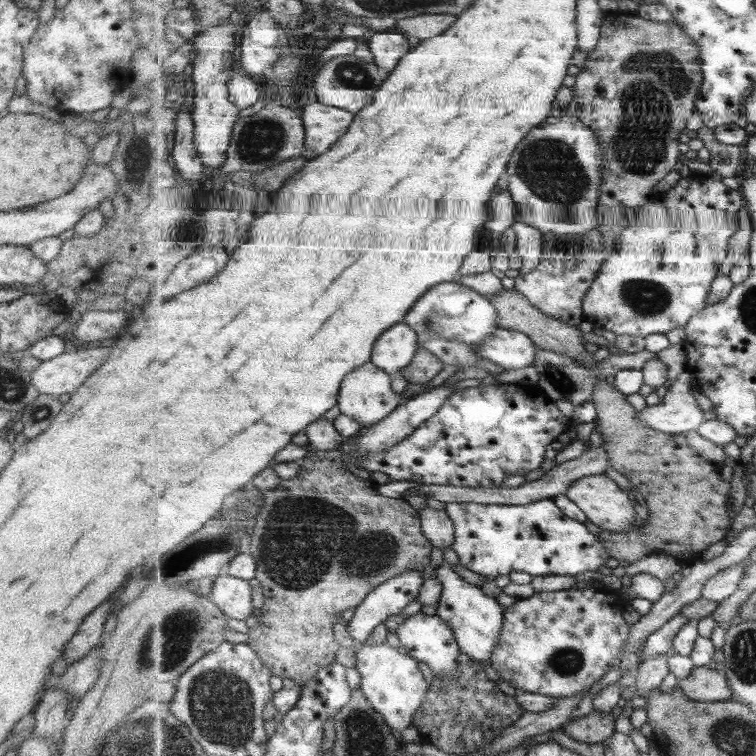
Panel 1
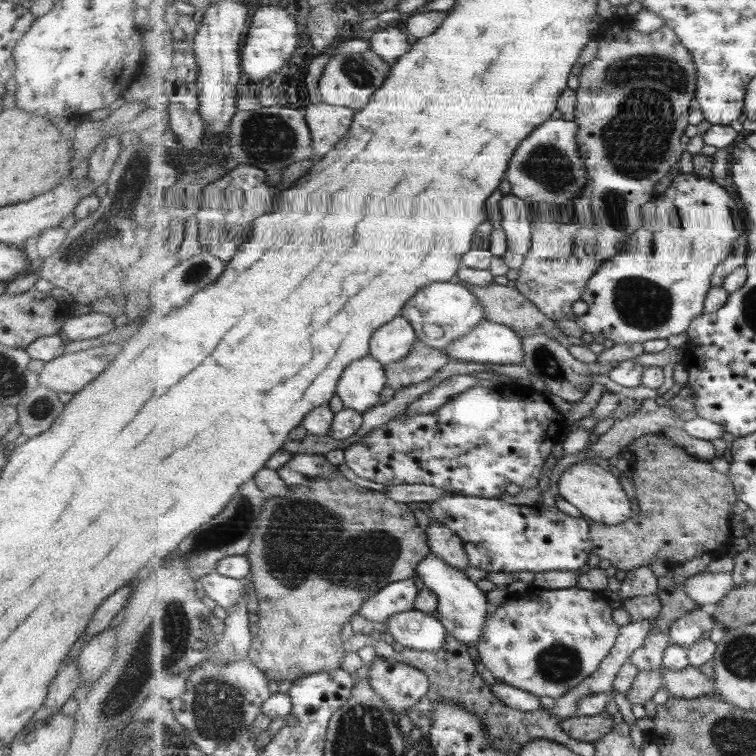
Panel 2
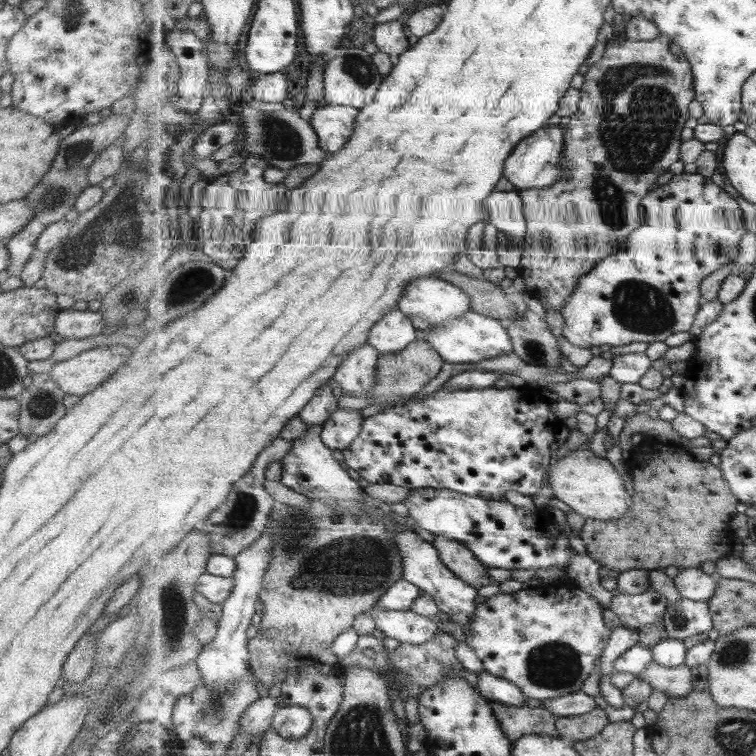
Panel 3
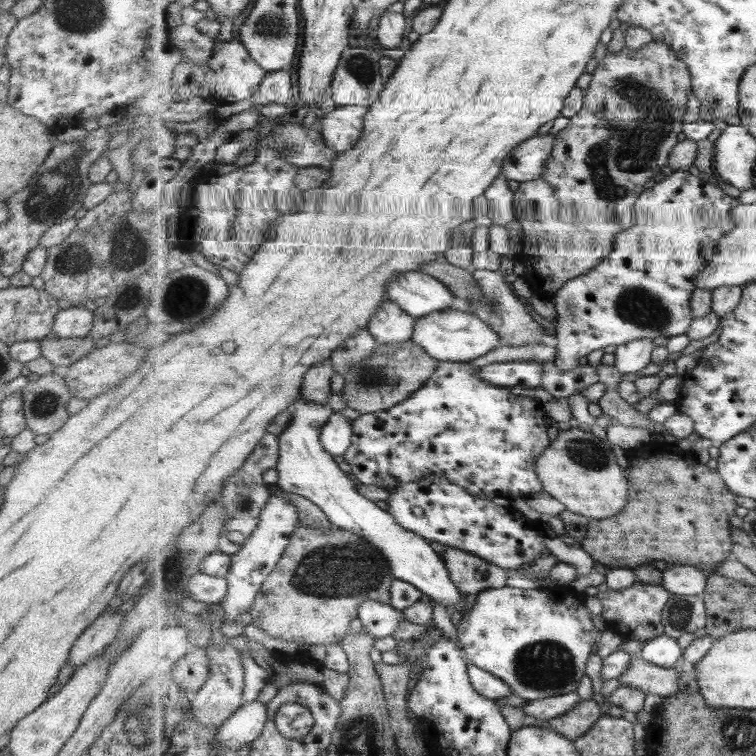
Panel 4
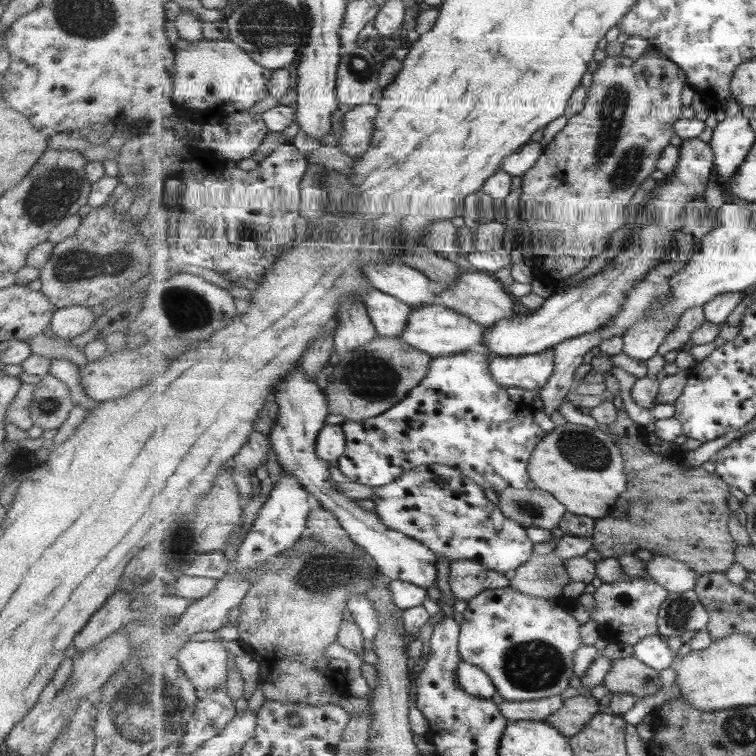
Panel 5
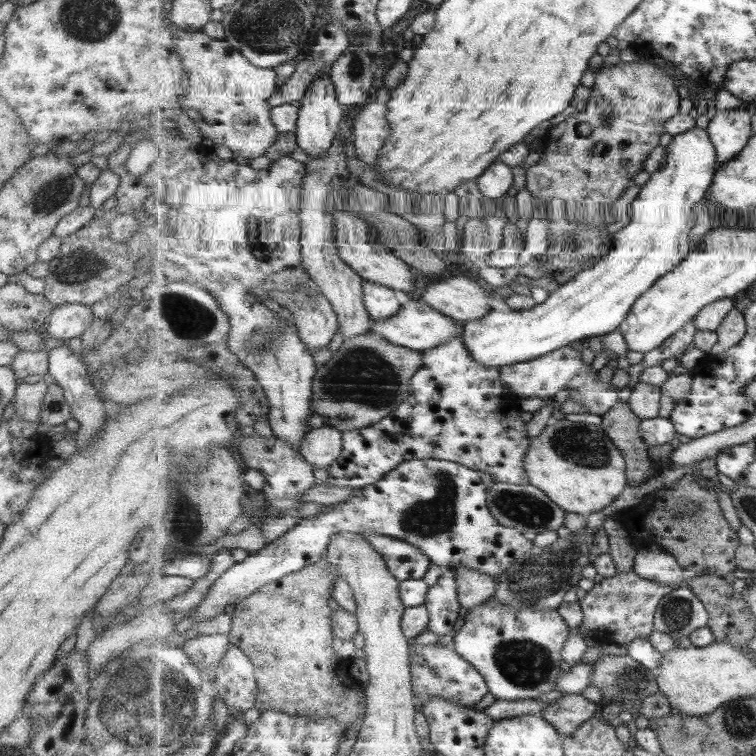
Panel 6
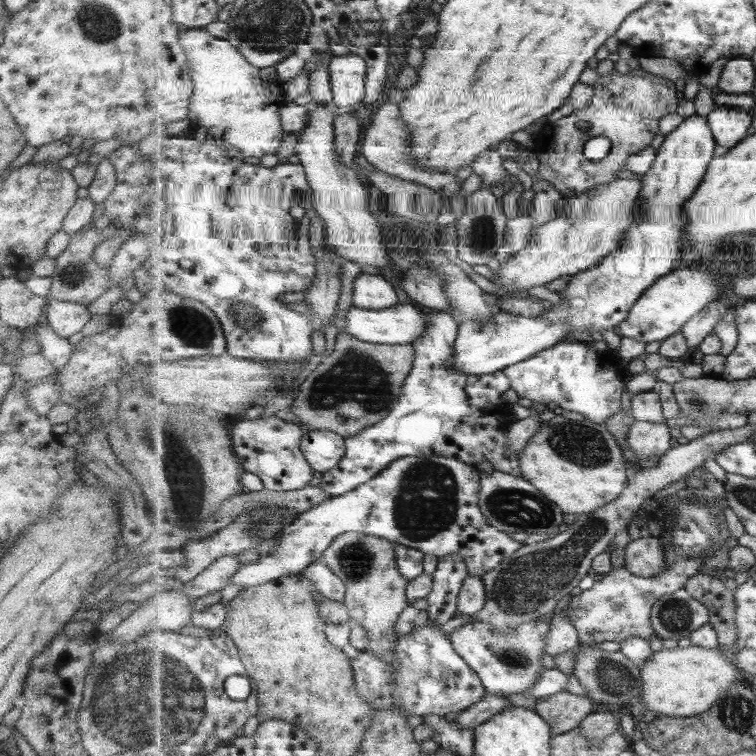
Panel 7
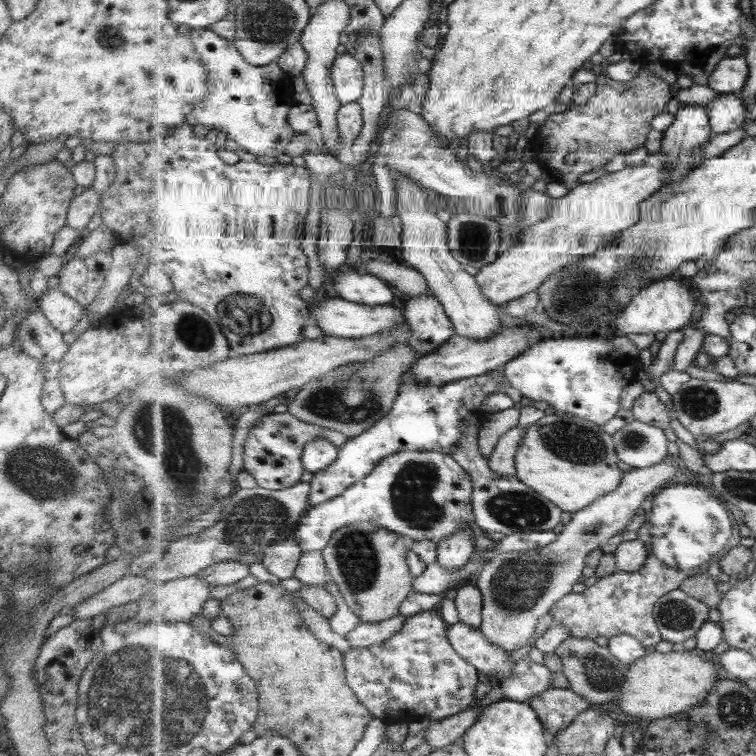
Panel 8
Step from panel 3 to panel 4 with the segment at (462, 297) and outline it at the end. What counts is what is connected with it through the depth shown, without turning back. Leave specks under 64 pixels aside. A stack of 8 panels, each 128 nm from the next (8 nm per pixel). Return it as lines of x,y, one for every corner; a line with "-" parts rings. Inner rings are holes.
409,270
394,277
388,285
388,294
393,302
416,319
459,305
458,299
443,282
422,270

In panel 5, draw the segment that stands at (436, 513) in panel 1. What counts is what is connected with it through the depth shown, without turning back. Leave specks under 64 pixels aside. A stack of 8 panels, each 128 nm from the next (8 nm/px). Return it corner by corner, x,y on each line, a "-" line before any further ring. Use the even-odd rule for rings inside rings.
477,559
450,562
449,584
457,600
469,602
487,589
505,588
510,579
505,573
491,570

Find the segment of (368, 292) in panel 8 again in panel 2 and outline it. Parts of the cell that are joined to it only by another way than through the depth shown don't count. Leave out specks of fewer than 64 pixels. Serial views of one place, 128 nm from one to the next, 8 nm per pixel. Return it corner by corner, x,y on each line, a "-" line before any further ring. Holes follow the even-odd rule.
400,315
372,334
370,354
381,364
391,364
405,358
417,340
414,326

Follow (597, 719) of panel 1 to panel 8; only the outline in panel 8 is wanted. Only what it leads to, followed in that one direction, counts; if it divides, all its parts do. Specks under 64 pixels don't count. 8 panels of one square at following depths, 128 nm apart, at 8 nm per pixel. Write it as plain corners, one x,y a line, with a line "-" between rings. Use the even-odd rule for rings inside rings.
553,688
534,697
530,702
547,733
558,734
561,730
569,728
571,722
585,710
592,708
594,704
588,699
577,695
573,690

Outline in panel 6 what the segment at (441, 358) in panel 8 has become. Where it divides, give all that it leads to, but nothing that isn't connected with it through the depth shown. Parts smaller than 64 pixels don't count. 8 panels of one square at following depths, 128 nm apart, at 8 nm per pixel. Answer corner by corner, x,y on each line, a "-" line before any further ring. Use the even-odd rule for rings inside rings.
695,126
677,134
669,143
664,168
651,174
638,196
629,206
631,222
617,231
614,246
609,253
597,259
596,264
580,270
574,278
559,286
548,298
530,309
509,312
491,311
483,318
469,320
463,325
465,345
483,366
501,368
530,361
570,345
584,344
593,336
602,337
620,328
633,310
637,299
644,296
662,277
677,268
691,252
691,228
695,228
695,204
704,202
718,170
718,155
704,127

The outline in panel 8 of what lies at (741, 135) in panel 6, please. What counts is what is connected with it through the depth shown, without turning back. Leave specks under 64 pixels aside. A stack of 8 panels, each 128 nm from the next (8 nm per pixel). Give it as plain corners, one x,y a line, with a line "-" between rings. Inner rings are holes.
717,93
707,106
711,132
714,134
733,132
745,123
747,107
738,94

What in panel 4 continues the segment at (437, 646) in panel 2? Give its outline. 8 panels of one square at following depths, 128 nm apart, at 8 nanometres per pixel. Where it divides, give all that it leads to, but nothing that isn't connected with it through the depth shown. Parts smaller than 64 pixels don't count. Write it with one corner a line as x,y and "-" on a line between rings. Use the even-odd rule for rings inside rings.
375,600
363,602
357,616
363,625
364,633
371,634
375,639
392,637
401,622
407,620
402,610

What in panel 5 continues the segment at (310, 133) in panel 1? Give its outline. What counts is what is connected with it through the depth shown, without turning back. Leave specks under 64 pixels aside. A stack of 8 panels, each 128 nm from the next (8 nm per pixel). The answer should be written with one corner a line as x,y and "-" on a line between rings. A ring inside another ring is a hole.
366,104
350,110
344,109
344,126
338,147
349,156
355,158
369,150
373,138
373,120
379,114
377,106

